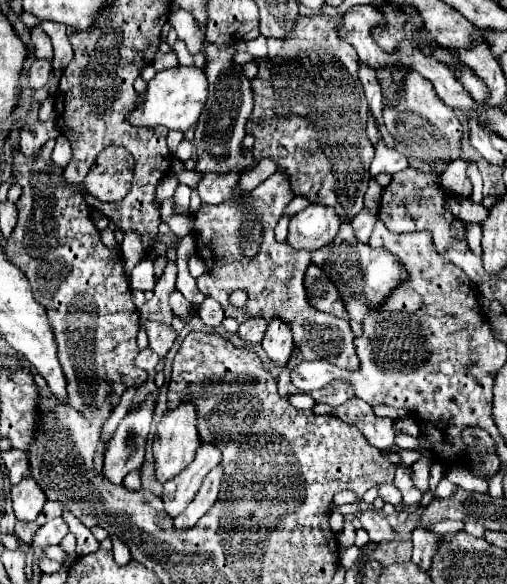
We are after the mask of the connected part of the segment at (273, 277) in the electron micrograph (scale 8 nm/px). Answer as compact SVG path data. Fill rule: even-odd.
M276 170L270 178L266 178L258 188L252 192L244 194L242 200L238 202L222 202L218 206L202 204L200 210L190 216L190 214L174 214L174 202L172 198L164 200L160 206L160 216L162 222L170 226L170 230L176 236L186 236L194 234L196 236L196 248L200 258L206 262L206 274L198 278L198 288L204 294L210 294L220 302L224 312L228 316L234 316L238 322L250 318L250 316L260 316L264 320L270 318L282 318L290 322L294 330L294 342L300 346L298 358L290 360L292 366L296 362L304 360L330 360L334 366L344 366L344 370L358 370L358 356L354 350L354 334L350 330L350 322L336 318L332 314L316 312L310 308L304 292L304 272L310 264L310 252L306 250L294 250L286 242L278 242L274 236L274 226L282 218L284 208L292 202L294 192L290 190L290 182L286 182L286 174ZM242 210L254 210L256 220L262 226L262 244L260 252L254 258L248 258L242 254L242 242L244 242L242 226ZM234 290L244 290L248 294L248 300L242 308L234 308L230 302L230 294Z

